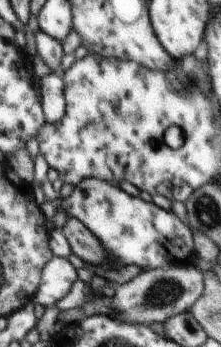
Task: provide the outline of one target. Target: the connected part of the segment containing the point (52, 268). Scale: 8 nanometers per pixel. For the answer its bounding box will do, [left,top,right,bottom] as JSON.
[33,256,78,308]

